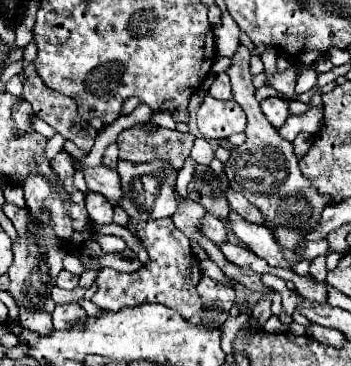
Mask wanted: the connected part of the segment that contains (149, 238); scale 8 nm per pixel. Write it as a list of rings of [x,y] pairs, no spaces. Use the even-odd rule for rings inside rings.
[[[170,217],[159,220],[129,220],[127,230],[133,232],[149,254],[149,262],[143,264],[139,272],[123,274],[113,268],[103,268],[97,274],[97,292],[93,294],[93,304],[103,310],[119,310],[125,306],[139,304],[163,304],[177,310],[183,318],[191,318],[201,310],[201,298],[197,294],[197,282],[201,278],[199,260],[191,252],[190,241],[181,234]]]

